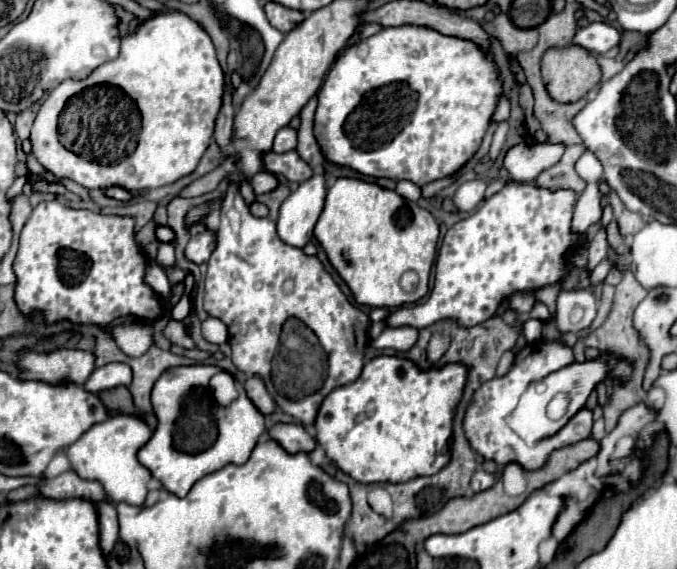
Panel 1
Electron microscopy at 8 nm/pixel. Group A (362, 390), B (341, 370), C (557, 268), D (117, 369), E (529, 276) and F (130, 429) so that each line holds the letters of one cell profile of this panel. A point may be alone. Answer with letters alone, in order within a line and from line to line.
A
B
C E
D
F

